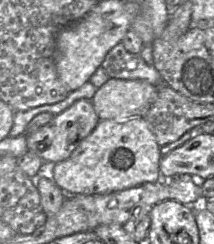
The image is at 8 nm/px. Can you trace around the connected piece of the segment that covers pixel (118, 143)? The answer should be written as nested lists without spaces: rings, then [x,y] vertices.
[[[144,118],[99,120],[94,130],[79,143],[67,159],[51,165],[44,164],[44,169],[48,170],[41,172],[48,172],[51,179],[65,193],[107,194],[159,180],[160,159],[160,147]]]

